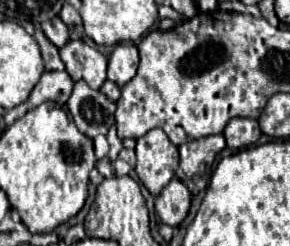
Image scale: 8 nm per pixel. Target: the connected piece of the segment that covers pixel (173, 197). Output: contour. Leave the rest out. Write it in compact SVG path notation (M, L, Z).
M172 178L172 182L158 194L156 214L164 224L178 226L186 218L188 210L190 210L190 192L178 178Z

